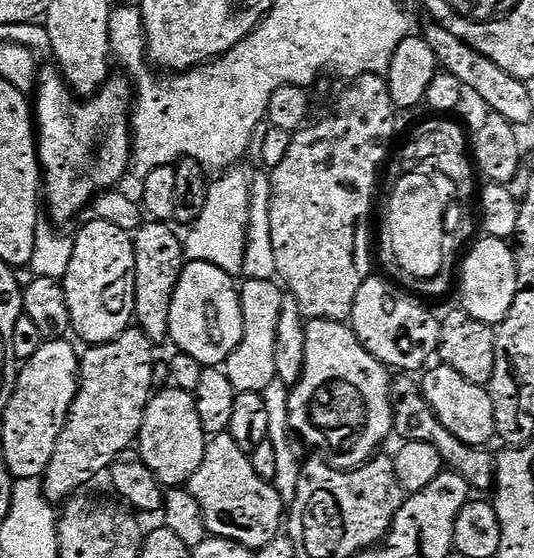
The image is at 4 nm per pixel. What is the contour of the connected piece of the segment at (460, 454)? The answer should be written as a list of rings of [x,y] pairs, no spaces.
[[[396,376],[392,378],[393,431],[401,434],[404,442],[430,444],[430,448],[438,448],[438,456],[443,460],[445,467],[453,474],[461,474],[473,491],[491,491],[496,484],[497,455],[491,454],[491,449],[471,446],[458,440],[458,436],[454,436],[454,432],[450,432],[450,428],[446,428],[446,424],[438,420],[438,416],[432,411],[428,401],[424,399],[421,383],[417,379],[415,382],[412,378],[415,377]]]

